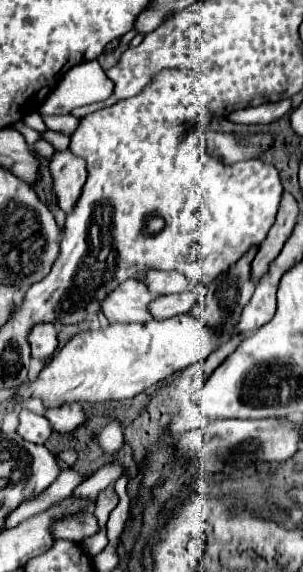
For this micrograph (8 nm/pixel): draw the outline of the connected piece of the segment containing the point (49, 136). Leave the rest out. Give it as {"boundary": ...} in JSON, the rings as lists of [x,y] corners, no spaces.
{"boundary":[[[52,130],[44,132],[44,134],[42,134],[42,138],[44,138],[44,140],[48,140],[56,150],[66,150],[66,148],[70,146],[70,136],[56,134],[56,132],[52,132]]]}

